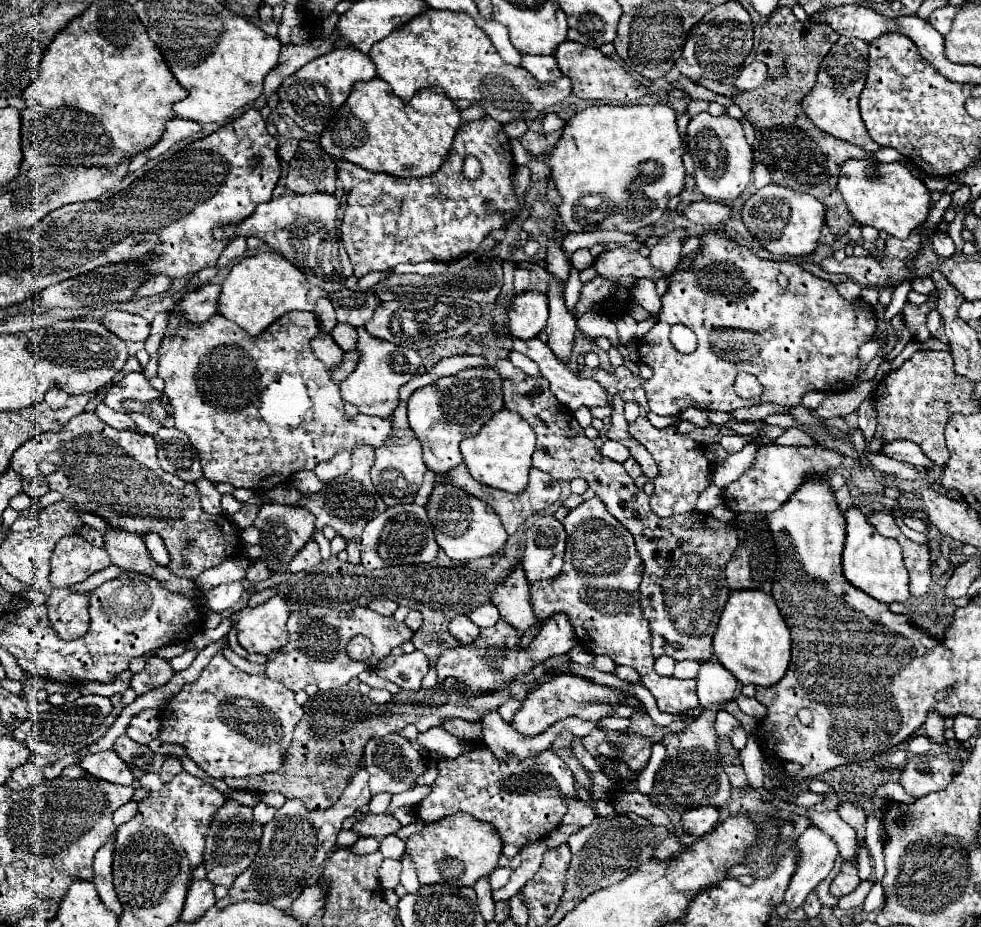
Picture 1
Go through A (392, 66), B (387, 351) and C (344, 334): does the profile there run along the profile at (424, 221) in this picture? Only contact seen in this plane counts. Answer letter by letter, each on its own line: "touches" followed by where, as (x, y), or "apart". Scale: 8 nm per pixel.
A: touches (494, 119)
B: apart
C: apart

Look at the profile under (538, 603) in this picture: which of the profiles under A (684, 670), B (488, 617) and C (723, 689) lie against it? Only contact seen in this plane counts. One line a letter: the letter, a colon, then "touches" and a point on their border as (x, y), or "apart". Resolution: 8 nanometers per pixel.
A: touches (683, 678)
B: apart
C: touches (696, 693)

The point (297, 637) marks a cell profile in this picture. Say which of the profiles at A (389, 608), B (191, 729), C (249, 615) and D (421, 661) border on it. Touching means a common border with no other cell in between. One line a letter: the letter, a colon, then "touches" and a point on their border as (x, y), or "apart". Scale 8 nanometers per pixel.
A: touches (379, 612)
B: touches (281, 682)
C: touches (288, 636)
D: touches (381, 660)

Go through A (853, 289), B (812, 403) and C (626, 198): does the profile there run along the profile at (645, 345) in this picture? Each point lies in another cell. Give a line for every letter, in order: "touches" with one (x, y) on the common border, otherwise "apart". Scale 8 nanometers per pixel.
A: touches (845, 297)
B: touches (812, 390)
C: apart

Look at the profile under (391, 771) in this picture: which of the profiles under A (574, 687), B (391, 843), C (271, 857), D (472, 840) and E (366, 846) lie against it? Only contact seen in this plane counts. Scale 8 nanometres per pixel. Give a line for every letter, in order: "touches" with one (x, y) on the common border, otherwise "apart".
A: apart
B: apart
C: touches (368, 780)
D: apart
E: apart

